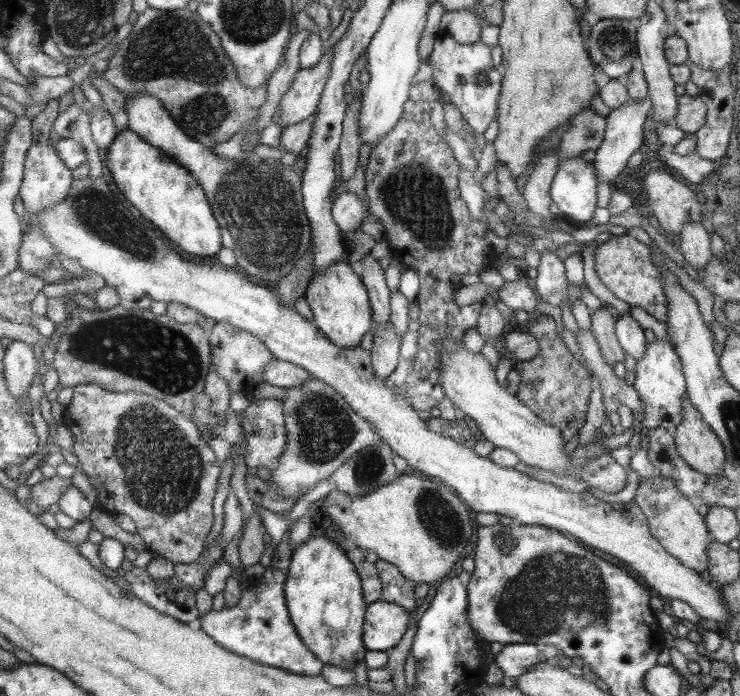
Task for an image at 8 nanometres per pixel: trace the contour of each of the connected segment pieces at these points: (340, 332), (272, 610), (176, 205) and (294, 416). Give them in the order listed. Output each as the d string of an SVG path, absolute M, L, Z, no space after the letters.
M346 259L328 264L320 274L312 276L304 298L314 313L315 326L339 347L350 349L358 346L362 336L374 326L374 312L366 284Z
M268 566L263 582L252 583L246 592L242 592L237 605L199 614L200 626L220 646L227 647L234 654L283 671L290 671L292 674L318 676L323 672L324 664L311 650L308 650L303 637L291 621L285 589L287 576L288 570Z
M126 129L119 132L115 144L108 151L108 166L114 176L115 182L119 189L128 194L136 208L153 222L163 234L172 239L172 244L178 246L180 250L196 261L212 261L217 257L222 248L222 227L214 215L210 200L206 200L206 191L203 186L196 180L195 175L176 159L172 159L159 147L152 146L146 142L143 137L136 134L132 129Z
M312 377L300 387L286 389L286 394L280 401L283 402L283 410L286 413L288 438L286 449L279 456L279 465L272 471L271 476L271 480L274 482L272 489L280 496L288 498L303 492L303 490L311 489L321 480L330 479L332 473L344 462L347 462L354 453L358 453L359 450L366 449L370 445L375 445L378 441L384 443L367 419L360 418L329 385L316 378Z

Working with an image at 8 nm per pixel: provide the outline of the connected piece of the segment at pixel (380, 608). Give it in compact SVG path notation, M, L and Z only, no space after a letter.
M376 601L368 606L363 629L367 650L387 652L403 639L409 629L412 612L396 603Z

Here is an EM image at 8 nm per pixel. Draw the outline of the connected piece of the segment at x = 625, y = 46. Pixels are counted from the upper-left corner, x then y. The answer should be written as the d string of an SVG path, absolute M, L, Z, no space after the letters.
M605 18L592 26L589 50L595 63L604 71L606 79L624 79L632 70L632 60L638 56L636 35L639 19Z

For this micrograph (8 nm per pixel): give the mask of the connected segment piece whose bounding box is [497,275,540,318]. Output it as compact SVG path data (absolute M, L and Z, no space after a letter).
M523 275L514 282L504 282L504 286L497 290L500 301L515 311L524 310L531 318L536 316L536 306L540 303L539 296L526 284Z

